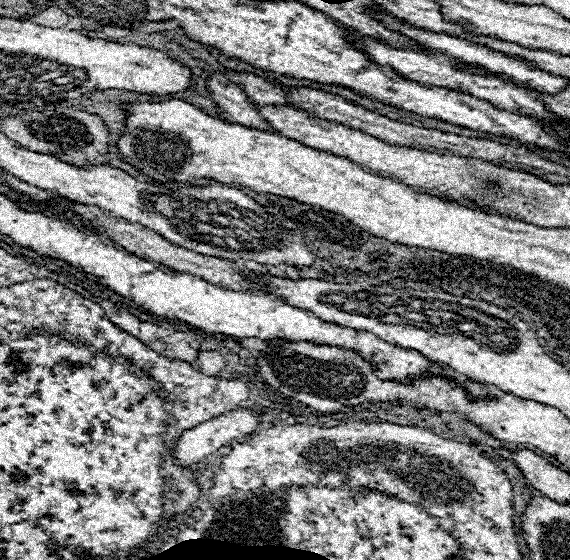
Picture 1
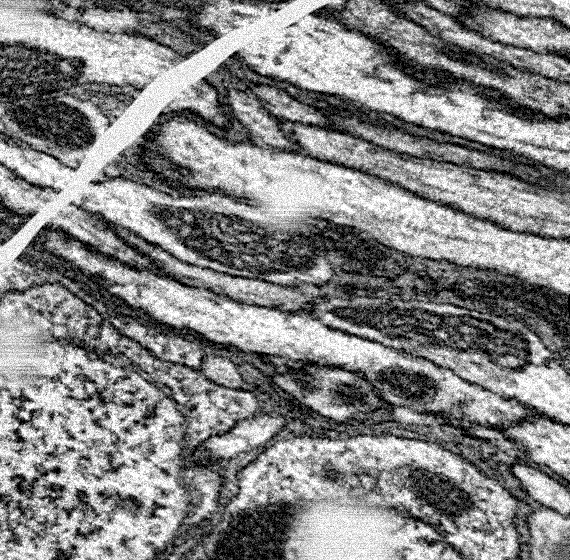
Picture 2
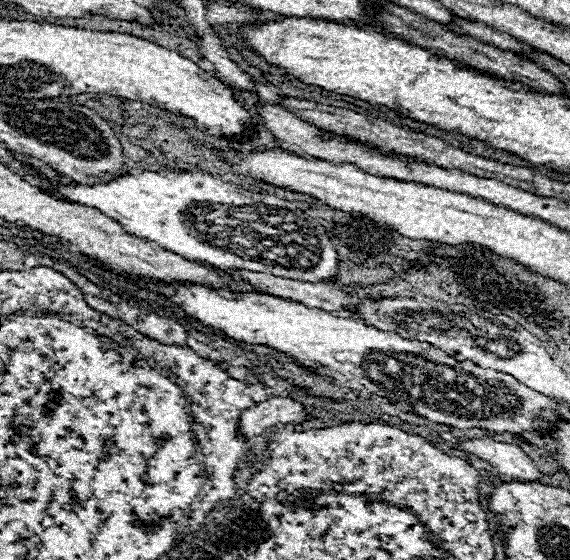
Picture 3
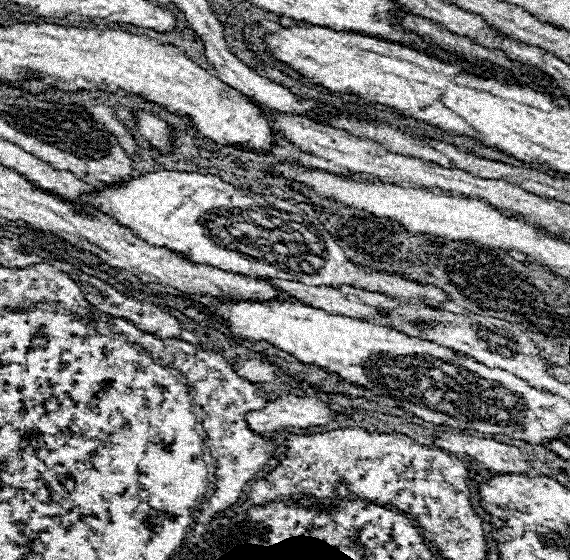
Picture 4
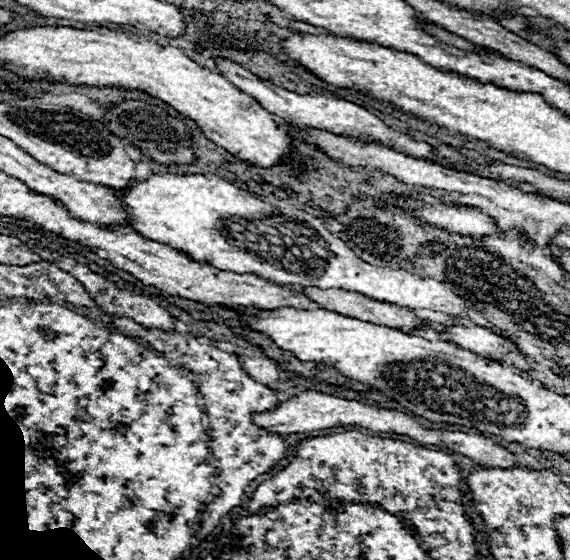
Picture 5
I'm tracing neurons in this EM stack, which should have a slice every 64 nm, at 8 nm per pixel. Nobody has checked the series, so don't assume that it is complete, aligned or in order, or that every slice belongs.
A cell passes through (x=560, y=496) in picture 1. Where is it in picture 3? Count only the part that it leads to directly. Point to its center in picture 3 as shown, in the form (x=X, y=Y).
(x=508, y=459)

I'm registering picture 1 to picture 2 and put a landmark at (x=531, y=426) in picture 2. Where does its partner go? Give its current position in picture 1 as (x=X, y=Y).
(x=520, y=411)

